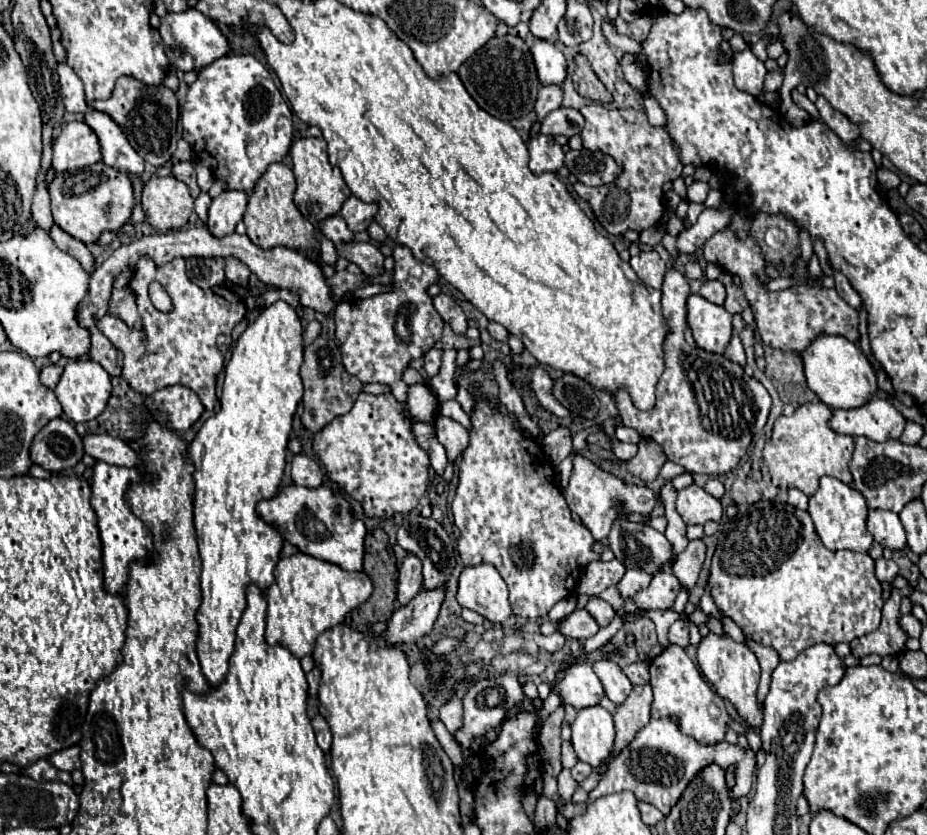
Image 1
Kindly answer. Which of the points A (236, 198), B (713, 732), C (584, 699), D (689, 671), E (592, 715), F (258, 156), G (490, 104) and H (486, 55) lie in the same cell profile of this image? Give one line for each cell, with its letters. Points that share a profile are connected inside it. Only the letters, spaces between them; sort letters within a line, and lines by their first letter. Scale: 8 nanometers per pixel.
A
B D
C
E
F
G H

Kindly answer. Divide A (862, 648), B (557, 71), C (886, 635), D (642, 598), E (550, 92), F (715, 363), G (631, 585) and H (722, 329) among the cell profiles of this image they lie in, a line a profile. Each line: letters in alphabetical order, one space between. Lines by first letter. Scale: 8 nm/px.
A C
B
D
E
F
G
H

